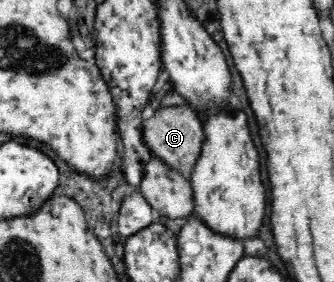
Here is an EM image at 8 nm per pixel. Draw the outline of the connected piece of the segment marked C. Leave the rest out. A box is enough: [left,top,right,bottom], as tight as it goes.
[142,106,205,180]

